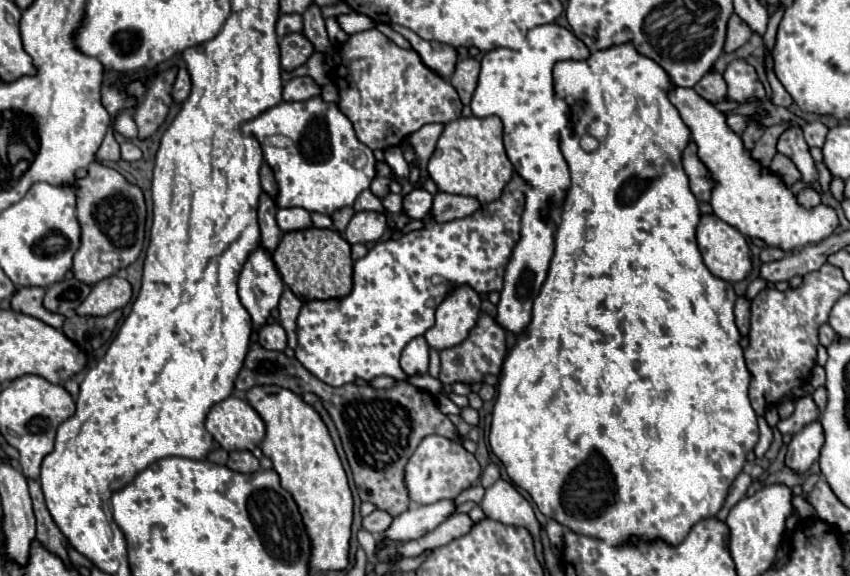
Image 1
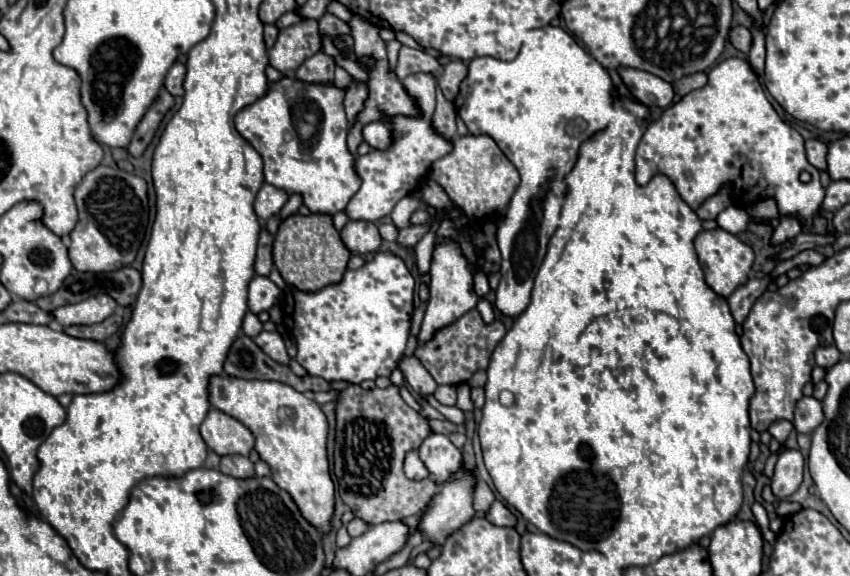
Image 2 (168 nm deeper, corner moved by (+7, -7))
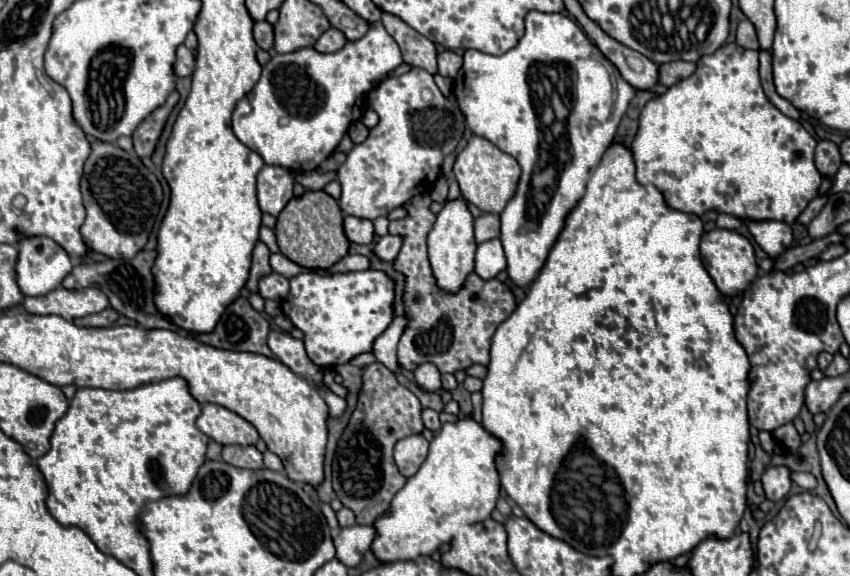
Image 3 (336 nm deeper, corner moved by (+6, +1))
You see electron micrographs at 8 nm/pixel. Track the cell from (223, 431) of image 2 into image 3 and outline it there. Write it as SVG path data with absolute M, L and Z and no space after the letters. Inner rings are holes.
M203 404L203 412L197 418L197 428L223 446L225 444L251 446L259 440L255 426L251 426L245 418L219 404Z

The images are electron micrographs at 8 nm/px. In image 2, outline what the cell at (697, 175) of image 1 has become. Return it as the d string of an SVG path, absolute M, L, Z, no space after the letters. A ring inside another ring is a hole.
M728 58L718 62L708 72L708 84L704 88L688 92L684 98L664 108L658 120L648 124L636 150L636 182L644 186L656 174L668 176L676 186L680 198L692 210L714 196L720 188L728 186L734 206L748 208L758 200L774 198L780 218L794 216L800 220L802 228L810 228L812 218L820 210L820 204L824 200L820 172L806 160L804 138L776 114L774 106L764 94L762 84L758 82L758 76L744 58ZM802 170L812 176L810 182L800 182Z

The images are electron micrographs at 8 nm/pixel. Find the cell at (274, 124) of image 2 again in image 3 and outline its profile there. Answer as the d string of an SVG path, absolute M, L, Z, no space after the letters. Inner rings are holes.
M381 22L371 26L361 40L347 42L337 54L319 54L313 48L295 50L293 54L273 54L273 58L263 66L263 74L255 88L237 102L233 110L233 132L245 146L261 154L265 164L283 166L295 172L315 170L335 152L353 118L361 118L367 92L373 84L385 78L385 74L401 62L399 46Z

